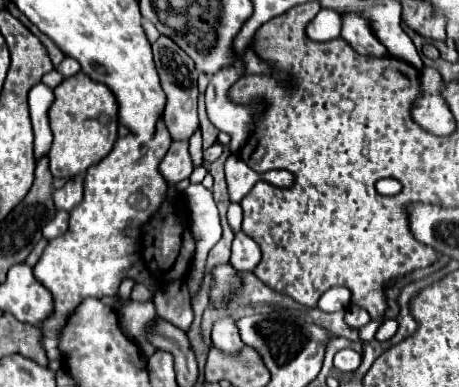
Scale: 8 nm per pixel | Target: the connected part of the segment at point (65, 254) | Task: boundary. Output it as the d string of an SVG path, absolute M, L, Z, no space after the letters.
M159 118L157 130L149 142L141 144L135 134L127 134L115 142L109 156L87 170L85 198L71 212L69 230L61 238L47 244L41 260L33 268L35 278L51 290L55 300L53 316L41 326L45 334L43 346L49 360L63 360L63 352L59 350L59 334L67 324L67 316L81 300L89 296L115 296L121 280L125 278L141 282L153 292L159 290L157 280L151 278L151 272L143 262L141 236L143 226L159 212L167 196L167 182L159 174L159 162L167 154L169 146L169 132L163 118Z

